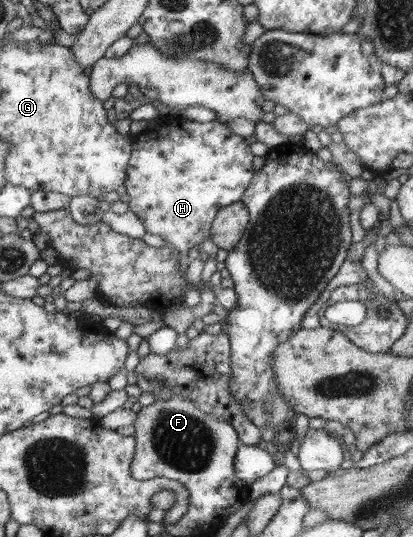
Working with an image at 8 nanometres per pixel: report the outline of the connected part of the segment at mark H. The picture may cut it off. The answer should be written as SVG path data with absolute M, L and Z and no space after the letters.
M172 121L168 126L145 130L132 137L132 153L126 169L125 187L130 196L129 211L142 222L146 232L160 236L179 253L179 273L182 277L189 268L188 252L210 236L212 221L228 205L241 202L248 185L254 179L254 154L244 137L236 135L228 125L218 121Z

